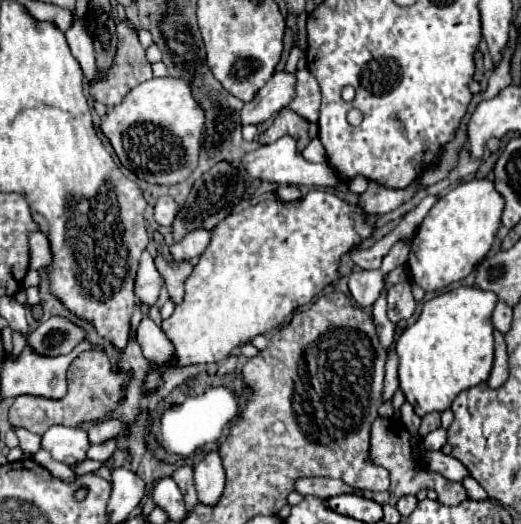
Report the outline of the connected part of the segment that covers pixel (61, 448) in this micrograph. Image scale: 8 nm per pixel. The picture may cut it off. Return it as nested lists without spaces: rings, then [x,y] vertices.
[[[55,425],[43,435],[43,449],[51,453],[55,461],[61,461],[65,465],[81,463],[87,459],[89,439],[87,431],[83,427],[63,427]]]

